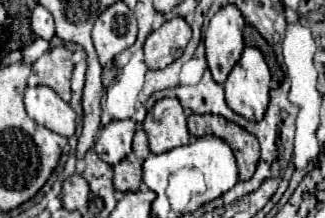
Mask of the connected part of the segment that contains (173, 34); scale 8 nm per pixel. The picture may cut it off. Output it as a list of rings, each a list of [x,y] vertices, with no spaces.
[[[173,17],[153,31],[145,41],[145,63],[149,69],[163,69],[177,61],[191,39],[191,27],[181,17]]]

